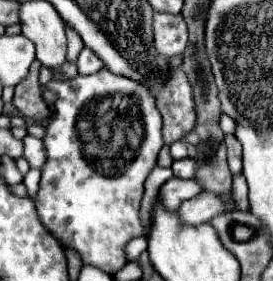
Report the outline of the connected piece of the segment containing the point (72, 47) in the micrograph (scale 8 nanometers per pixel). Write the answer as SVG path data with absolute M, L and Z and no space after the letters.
M69 25L65 29L67 29L67 55L79 55L79 51L83 49L83 39Z

